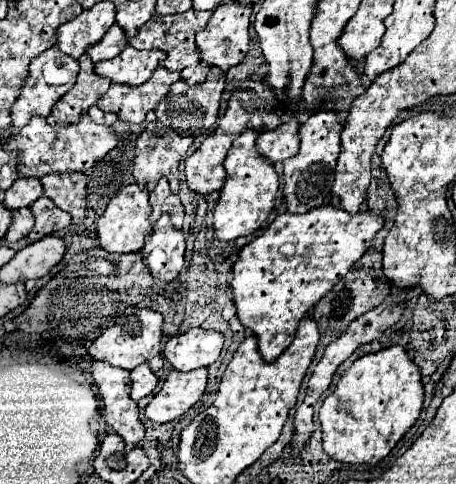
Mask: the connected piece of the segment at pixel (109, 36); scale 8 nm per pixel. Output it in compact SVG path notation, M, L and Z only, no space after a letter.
M111 25L111 29L103 35L103 39L91 47L87 47L87 55L91 57L93 63L105 61L105 59L113 59L121 53L121 49L127 45L127 37L123 33L123 29L119 29L119 25Z

